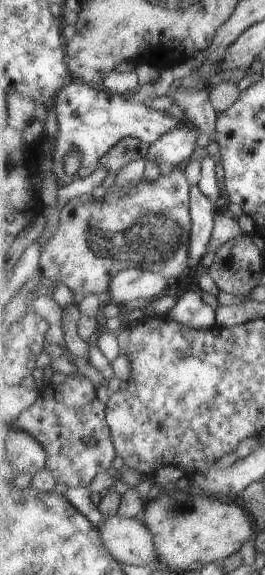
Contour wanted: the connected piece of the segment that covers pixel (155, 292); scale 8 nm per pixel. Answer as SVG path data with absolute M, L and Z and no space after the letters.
M130 268L118 272L105 292L110 296L110 308L116 309L120 303L132 302L138 298L156 299L171 289L162 274Z

